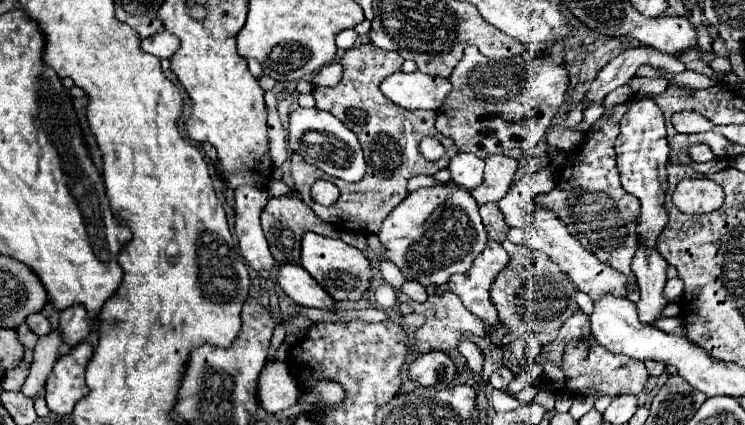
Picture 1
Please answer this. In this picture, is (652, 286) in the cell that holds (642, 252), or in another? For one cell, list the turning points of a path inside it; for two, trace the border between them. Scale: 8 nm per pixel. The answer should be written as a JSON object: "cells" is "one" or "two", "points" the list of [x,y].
{"cells":"one","points":[[646,281]]}

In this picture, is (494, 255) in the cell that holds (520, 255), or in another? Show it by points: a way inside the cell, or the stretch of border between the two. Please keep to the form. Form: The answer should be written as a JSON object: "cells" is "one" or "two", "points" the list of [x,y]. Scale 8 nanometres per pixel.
{"cells":"two","points":[[500,321],[497,308],[490,300],[490,288],[495,279],[501,274],[501,271],[505,270],[510,259],[507,251],[503,249],[501,242]]}

